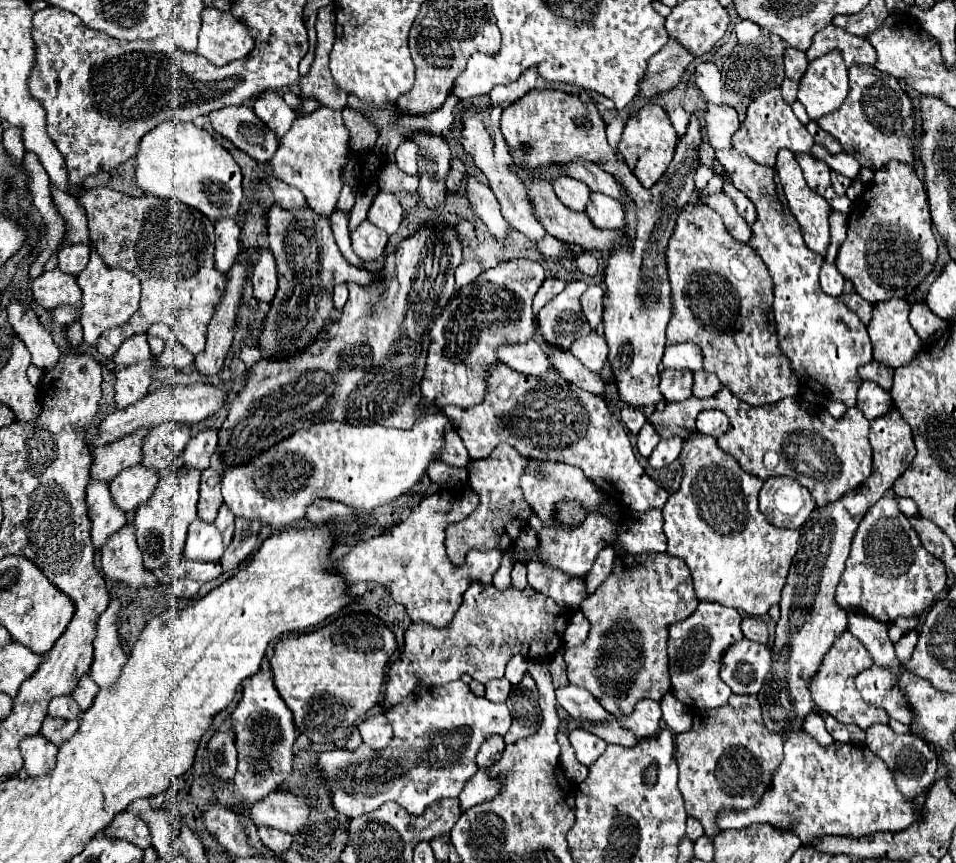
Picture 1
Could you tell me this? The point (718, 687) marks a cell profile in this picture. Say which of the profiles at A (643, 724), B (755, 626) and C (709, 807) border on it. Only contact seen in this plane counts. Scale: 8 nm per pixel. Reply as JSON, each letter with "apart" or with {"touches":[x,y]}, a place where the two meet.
{"A":"apart","B":{"touches":[741,628]},"C":{"touches":[715,707]}}

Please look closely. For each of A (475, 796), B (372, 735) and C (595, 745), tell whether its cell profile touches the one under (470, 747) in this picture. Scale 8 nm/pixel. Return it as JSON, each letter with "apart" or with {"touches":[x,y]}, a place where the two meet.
{"A":{"touches":[465,783]},"B":{"touches":[391,737]},"C":"apart"}

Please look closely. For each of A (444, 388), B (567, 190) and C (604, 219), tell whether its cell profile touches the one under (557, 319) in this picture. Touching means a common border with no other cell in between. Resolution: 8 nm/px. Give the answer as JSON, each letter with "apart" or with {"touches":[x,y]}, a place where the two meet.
{"A":{"touches":[534,322]},"B":"apart","C":"apart"}

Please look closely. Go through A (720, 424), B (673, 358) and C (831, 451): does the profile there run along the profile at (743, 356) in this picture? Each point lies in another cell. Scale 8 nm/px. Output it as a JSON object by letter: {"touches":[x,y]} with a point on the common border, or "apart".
{"A":"apart","B":{"touches":[695,344]},"C":{"touches":[755,405]}}

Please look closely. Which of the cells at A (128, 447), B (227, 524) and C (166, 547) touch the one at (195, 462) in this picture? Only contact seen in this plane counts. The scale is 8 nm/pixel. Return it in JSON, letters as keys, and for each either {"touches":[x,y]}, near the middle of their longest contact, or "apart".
{"A":"apart","B":"apart","C":{"touches":[190,469]}}

